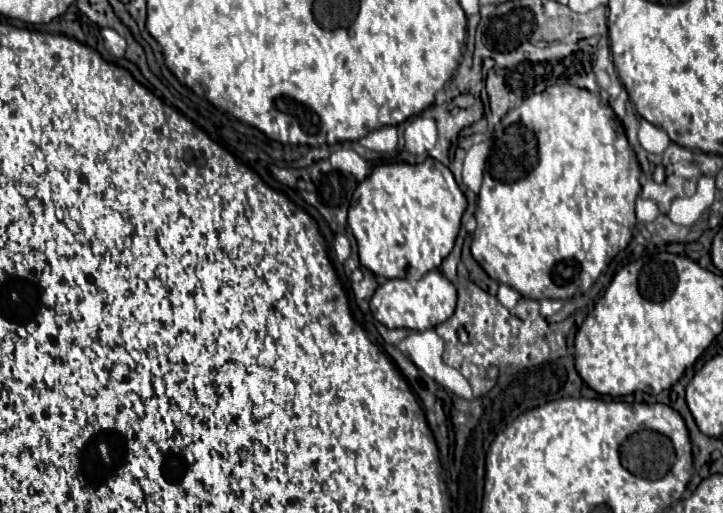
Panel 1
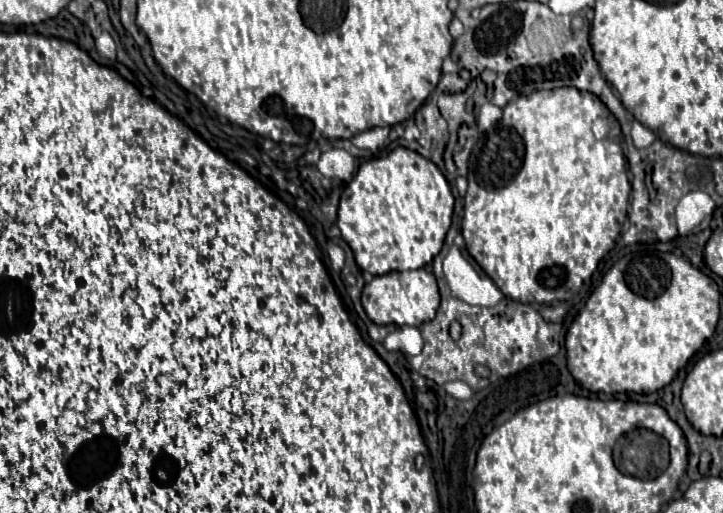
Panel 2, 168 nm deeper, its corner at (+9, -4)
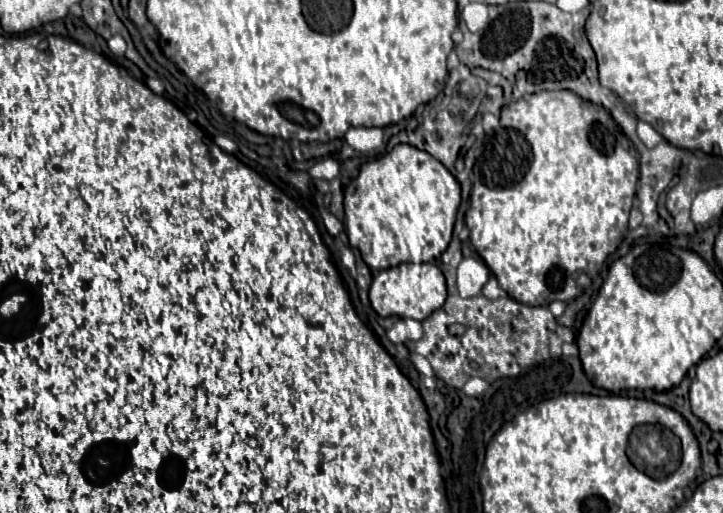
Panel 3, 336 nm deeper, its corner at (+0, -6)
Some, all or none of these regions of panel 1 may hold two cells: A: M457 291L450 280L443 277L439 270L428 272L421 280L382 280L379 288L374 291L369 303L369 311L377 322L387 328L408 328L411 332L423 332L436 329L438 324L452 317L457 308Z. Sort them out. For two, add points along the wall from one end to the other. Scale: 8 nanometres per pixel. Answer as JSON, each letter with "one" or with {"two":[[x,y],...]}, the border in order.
{"A":"one"}

